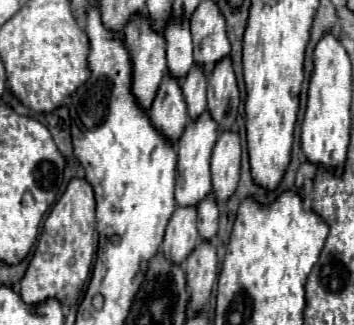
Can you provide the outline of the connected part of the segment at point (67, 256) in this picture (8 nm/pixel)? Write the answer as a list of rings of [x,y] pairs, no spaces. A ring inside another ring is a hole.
[[[71,179],[61,199],[53,205],[43,223],[41,237],[29,267],[21,279],[21,297],[29,305],[37,305],[49,297],[65,305],[75,305],[77,297],[89,277],[93,261],[93,233],[95,233],[95,193],[87,179]]]

